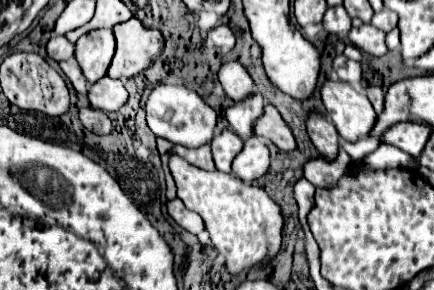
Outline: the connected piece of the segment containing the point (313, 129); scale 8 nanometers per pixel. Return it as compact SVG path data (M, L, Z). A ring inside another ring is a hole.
M310 114L306 126L308 126L308 136L310 136L312 144L316 146L316 150L326 160L334 160L338 156L340 136L338 136L336 128L330 124L330 120L320 114Z

